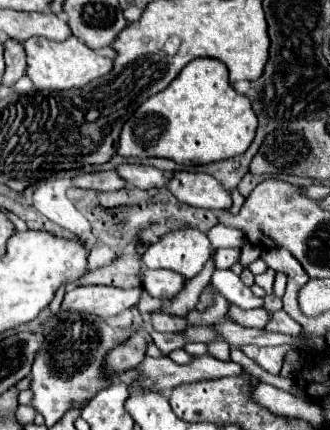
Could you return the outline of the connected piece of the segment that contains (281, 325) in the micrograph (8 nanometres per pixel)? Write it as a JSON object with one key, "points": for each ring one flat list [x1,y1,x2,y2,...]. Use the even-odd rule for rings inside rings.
{"points":[[274,311,274,313,270,313,270,321,266,325,266,331,278,331,278,333,286,333,286,335,300,335,302,327,286,311]]}

